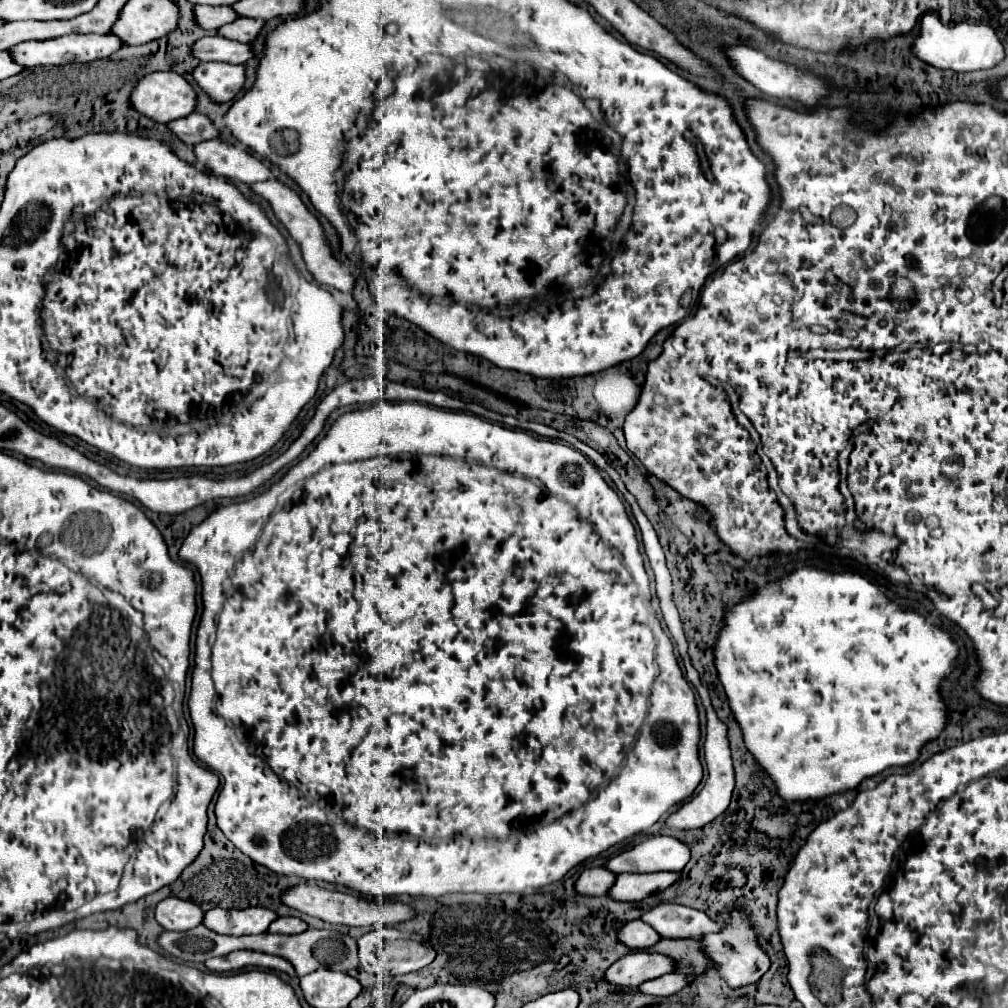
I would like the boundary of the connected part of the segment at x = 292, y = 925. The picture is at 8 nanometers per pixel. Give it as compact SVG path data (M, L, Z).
M278 918L268 928L268 932L276 932L276 934L302 934L306 930L308 924L302 922L300 918Z

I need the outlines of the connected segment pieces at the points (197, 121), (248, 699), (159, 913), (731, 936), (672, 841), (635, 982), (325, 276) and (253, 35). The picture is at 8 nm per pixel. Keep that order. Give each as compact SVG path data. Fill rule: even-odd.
M190 114L186 118L174 120L168 124L168 128L188 146L200 144L202 140L216 140L220 138L220 130L216 128L216 124L204 116L204 114Z
M381 400L378 404L372 404L370 408L342 414L334 422L334 426L328 430L326 438L318 442L314 452L310 452L310 456L304 458L302 462L293 465L276 486L272 486L264 494L258 494L258 496L248 498L244 502L220 508L214 514L210 514L202 524L194 526L190 530L190 534L186 536L182 548L180 548L180 558L184 562L194 564L200 578L202 578L203 612L198 632L196 632L196 666L194 666L194 674L192 674L192 694L188 700L190 718L194 722L194 730L196 730L194 754L198 756L198 760L202 760L206 766L210 766L212 770L216 770L218 774L222 774L226 778L226 786L222 786L218 802L216 802L218 828L246 856L250 856L254 862L258 862L258 864L262 864L262 866L266 866L278 874L286 874L286 876L294 874L294 876L306 878L306 880L322 880L322 882L330 882L330 884L342 884L342 886L348 886L348 888L352 888L364 896L380 896L380 898L402 896L402 894L406 894L406 896L442 896L442 894L450 894L450 892L482 892L482 894L528 892L528 890L536 890L536 888L542 888L546 884L558 882L570 868L578 866L586 858L594 858L600 852L604 852L606 848L610 848L610 846L614 846L614 844L618 844L618 842L622 842L634 834L644 832L646 828L656 824L658 818L664 812L668 812L672 806L690 798L702 780L702 764L698 758L700 726L698 726L698 710L696 710L694 692L688 686L688 682L684 680L682 670L680 670L676 656L674 656L674 650L672 650L672 642L664 634L664 630L658 622L658 616L656 616L654 608L650 606L650 586L648 586L648 576L646 576L646 570L642 564L642 556L638 552L638 540L636 540L634 526L628 520L628 514L624 510L622 500L604 482L604 478L598 474L596 466L592 462L588 462L588 458L584 454L580 454L578 450L574 450L562 442L538 440L526 432L504 428L500 424L488 422L488 420L478 418L469 412L440 410L440 408L426 406L424 403L414 401L394 404L394 402ZM338 502L358 502L358 508L354 508L354 504L338 506ZM240 552L246 552L246 554L236 562L236 556ZM286 610L290 610L290 620L292 620L292 650L290 650L290 620L286 620L288 618ZM212 644L214 644L216 654L211 652Z
M166 898L156 906L156 920L164 930L186 932L202 924L202 908L198 904L190 904L190 900Z
M732 912L730 914L730 922L728 926L722 928L720 934L708 934L704 938L704 952L710 960L714 960L716 964L720 962L718 974L722 980L728 982L728 986L738 988L738 986L746 986L746 984L754 984L760 980L760 976L770 968L770 960L764 954L764 950L758 948L756 944L756 934L748 922L748 918L742 912Z
M654 836L618 856L614 856L606 868L614 874L622 872L680 872L690 860L686 844L670 836ZM662 868L662 870L656 870Z
M636 950L606 970L606 980L620 986L640 986L646 980L674 972L674 958L656 952Z
M268 180L268 182L256 182L250 186L256 194L260 194L262 198L266 198L270 202L270 206L274 208L278 220L288 228L290 236L300 244L300 250L302 250L302 256L306 260L306 266L308 270L314 274L314 278L322 284L328 284L340 292L352 292L354 286L356 286L356 276L342 264L338 262L334 256L332 256L332 248L326 240L326 234L324 234L324 228L322 224L318 222L318 218L306 208L306 204L300 200L300 196L288 188L286 184L278 182L278 180Z
M238 18L232 24L226 24L224 28L218 30L220 36L226 36L230 40L240 40L240 42L254 42L264 28L266 22L254 20L254 18Z

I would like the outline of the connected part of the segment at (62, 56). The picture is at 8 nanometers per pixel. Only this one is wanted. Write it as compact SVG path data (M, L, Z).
M68 34L68 36L60 36L54 40L44 40L44 42L22 42L16 44L14 48L10 48L14 60L18 60L18 64L24 64L26 68L34 68L34 66L64 66L70 62L94 62L100 58L108 58L114 52L118 52L118 48L122 48L122 40L118 40L118 36L114 34Z

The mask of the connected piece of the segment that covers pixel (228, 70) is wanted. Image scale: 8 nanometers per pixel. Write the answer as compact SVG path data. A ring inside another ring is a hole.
M202 62L194 70L194 78L212 100L230 102L244 88L246 68L226 62Z

